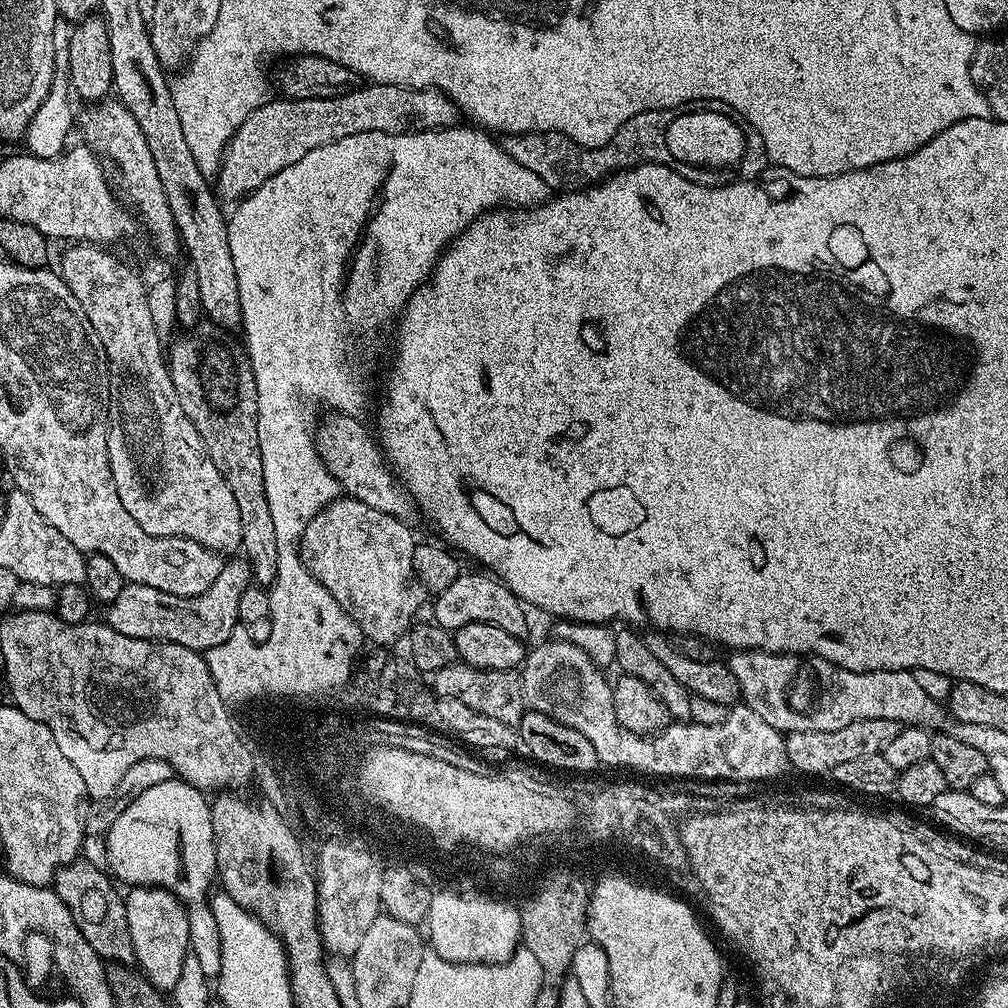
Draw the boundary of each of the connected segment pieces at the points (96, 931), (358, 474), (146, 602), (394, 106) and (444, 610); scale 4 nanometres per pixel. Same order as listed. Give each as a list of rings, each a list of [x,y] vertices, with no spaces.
[[[84,859],[73,860],[57,874],[54,890],[70,910],[78,930],[82,930],[82,938],[86,938],[86,942],[94,946],[101,960],[131,965],[136,955],[134,942],[130,942],[130,925],[126,923],[126,906],[124,896],[119,892],[121,889],[103,867],[95,868],[90,861]]]
[[[332,414],[329,417],[329,420],[321,422],[320,428],[318,424],[315,429],[314,443],[326,470],[340,483],[341,493],[358,502],[366,502],[366,506],[374,506],[374,510],[382,510],[382,514],[390,514],[390,518],[398,518],[409,526],[415,525],[418,509],[414,498],[388,467],[379,443],[370,432],[368,437],[359,419],[343,414]]]
[[[244,558],[229,559],[222,574],[214,578],[214,586],[194,598],[178,598],[174,594],[154,590],[154,586],[125,583],[122,594],[107,605],[106,623],[118,630],[118,634],[126,634],[130,638],[177,644],[204,654],[233,639],[235,632],[232,631],[238,628],[240,618],[238,598],[242,598],[242,590],[252,583],[252,569]]]
[[[371,82],[334,98],[269,99],[256,108],[232,135],[220,161],[218,192],[225,201],[236,202],[260,188],[274,174],[294,166],[310,150],[363,132],[434,132],[457,123],[454,101],[434,88],[403,88]]]
[[[480,570],[475,571],[461,571],[460,576],[454,578],[454,582],[447,590],[435,593],[436,605],[432,608],[433,614],[436,615],[433,616],[435,623],[441,628],[455,630],[470,622],[486,622],[490,626],[499,626],[500,629],[506,630],[506,634],[514,634],[521,638],[527,637],[527,614],[529,613],[522,601],[495,576],[485,574]]]

